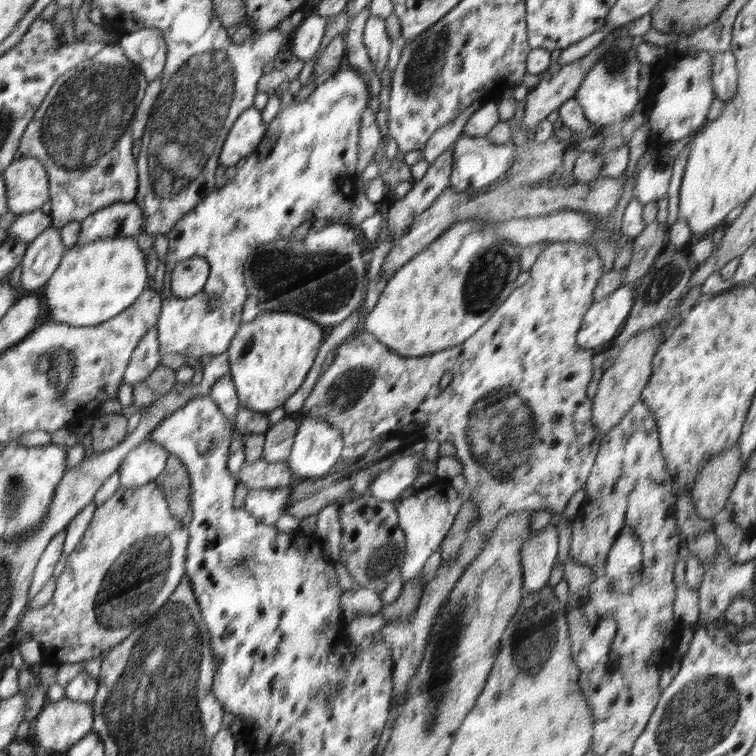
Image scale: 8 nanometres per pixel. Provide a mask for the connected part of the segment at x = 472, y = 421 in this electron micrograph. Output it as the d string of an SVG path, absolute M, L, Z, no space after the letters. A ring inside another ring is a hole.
M551 242L538 255L536 262L532 265L528 280L519 287L516 287L506 300L496 309L496 312L486 321L470 338L467 338L462 344L441 350L431 355L421 357L405 357L396 354L386 345L383 345L373 334L366 331L356 331L354 335L343 342L336 350L335 357L324 375L318 379L310 396L304 402L304 406L298 413L299 418L318 418L328 422L330 426L338 428L343 436L343 447L356 445L371 439L376 439L380 434L391 436L394 431L402 430L404 426L410 430L408 434L422 432L425 440L438 440L439 443L447 441L452 442L456 447L456 460L462 465L461 474L466 478L466 496L475 500L478 504L478 523L475 529L480 533L492 533L498 523L508 514L520 510L529 510L542 508L550 513L557 514L566 508L570 498L587 481L588 475L594 465L599 445L601 444L601 434L592 428L592 402L587 396L587 388L590 383L592 366L592 350L581 349L576 342L577 332L584 313L594 302L593 290L598 284L598 279L602 276L603 264L598 257L595 245L586 242ZM444 374L452 374L452 382L444 390L440 388L440 381Z

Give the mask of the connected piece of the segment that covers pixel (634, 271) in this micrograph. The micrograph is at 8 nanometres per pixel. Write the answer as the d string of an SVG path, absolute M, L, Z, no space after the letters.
M657 219L644 227L644 230L634 238L630 264L625 272L624 282L634 286L656 260L662 250L668 246L667 226L660 226Z

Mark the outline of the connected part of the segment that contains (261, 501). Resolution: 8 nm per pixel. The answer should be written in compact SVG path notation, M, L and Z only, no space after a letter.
M296 481L292 482L290 487L249 490L245 500L245 509L264 525L273 525L282 514L287 514L290 507L287 506L287 502L295 483Z

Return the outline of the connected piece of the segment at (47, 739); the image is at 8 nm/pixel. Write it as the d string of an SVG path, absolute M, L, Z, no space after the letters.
M71 701L46 702L36 717L35 734L40 755L67 752L92 732L91 703Z

